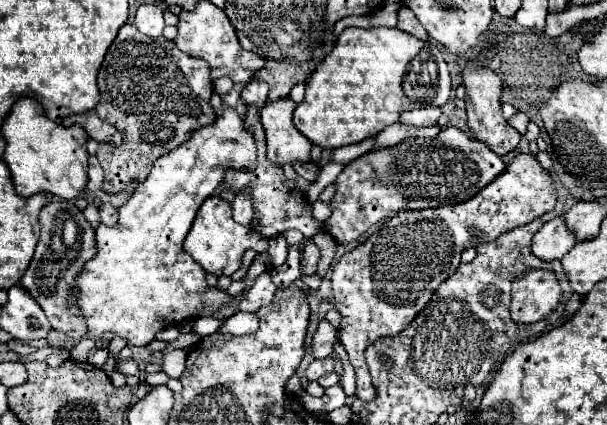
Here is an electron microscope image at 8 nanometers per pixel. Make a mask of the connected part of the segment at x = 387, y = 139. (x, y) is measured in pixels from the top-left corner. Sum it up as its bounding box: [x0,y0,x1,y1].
[372,115,449,150]

